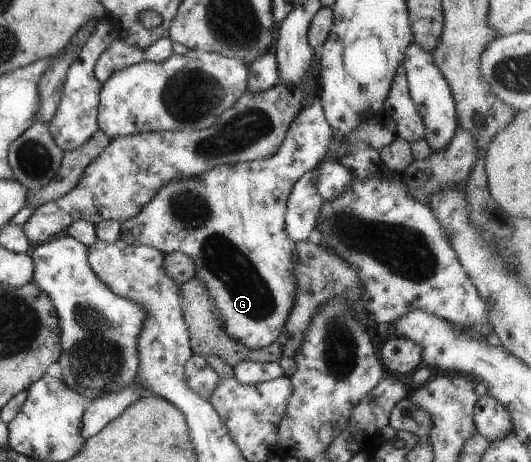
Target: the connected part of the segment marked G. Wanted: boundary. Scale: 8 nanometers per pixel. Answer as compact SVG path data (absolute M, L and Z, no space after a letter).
M317 97L313 98L312 102L303 107L302 110L295 116L295 119L290 123L285 139L277 150L276 154L263 159L251 160L250 162L237 162L231 165L220 165L210 169L204 174L199 174L195 178L180 178L179 180L170 181L166 186L163 186L155 197L143 209L133 217L126 219L120 226L120 238L128 244L136 246L149 246L150 248L158 249L164 254L173 252L181 252L194 259L197 271L195 277L204 281L208 295L212 299L214 306L218 309L218 318L222 321L222 328L228 333L229 337L246 345L249 349L261 349L270 343L273 343L279 334L283 331L285 322L289 317L291 308L293 307L296 291L297 280L294 276L295 261L294 253L297 243L293 241L286 232L284 217L286 214L286 203L289 199L293 184L304 174L312 169L316 169L321 162L326 159L327 150L331 140L334 139L332 127L325 117L322 100Z

